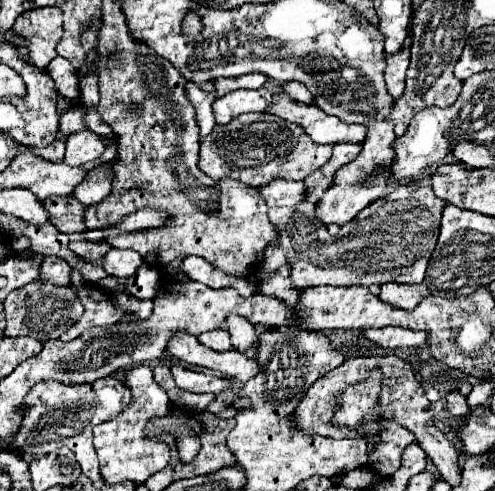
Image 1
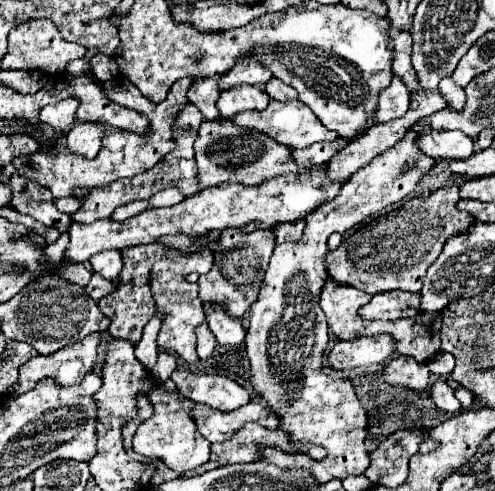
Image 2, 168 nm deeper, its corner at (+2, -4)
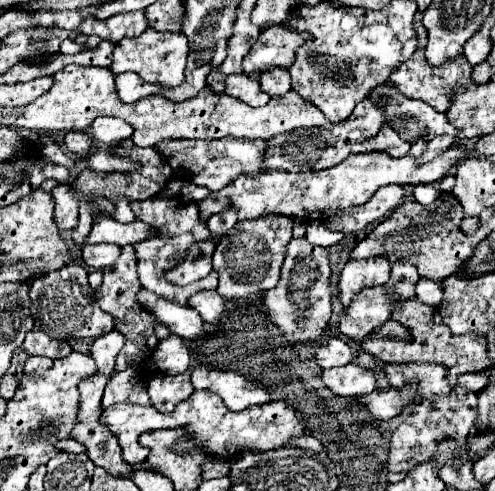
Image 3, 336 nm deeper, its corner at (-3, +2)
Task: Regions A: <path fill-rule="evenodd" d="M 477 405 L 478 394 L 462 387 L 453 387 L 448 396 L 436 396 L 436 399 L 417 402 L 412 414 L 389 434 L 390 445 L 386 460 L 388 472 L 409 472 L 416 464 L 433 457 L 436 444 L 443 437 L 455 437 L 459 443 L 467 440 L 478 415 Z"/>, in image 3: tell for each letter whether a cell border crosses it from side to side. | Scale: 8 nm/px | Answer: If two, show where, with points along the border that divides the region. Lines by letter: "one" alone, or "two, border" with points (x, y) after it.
A: one

